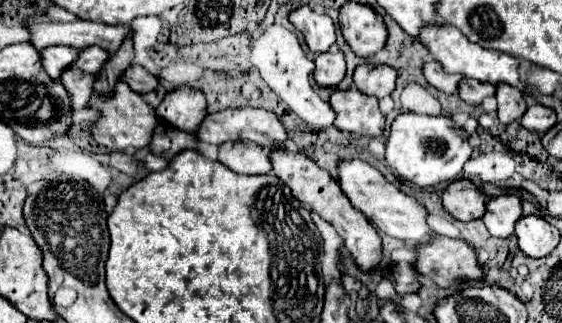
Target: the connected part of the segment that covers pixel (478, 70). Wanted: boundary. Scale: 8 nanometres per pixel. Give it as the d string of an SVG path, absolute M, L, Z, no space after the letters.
M438 24L438 26L424 26L420 30L420 36L416 38L432 56L432 60L440 62L446 72L450 74L462 74L466 78L476 78L482 82L490 82L490 84L498 84L498 82L508 82L512 86L516 86L518 90L524 92L524 86L520 84L518 78L518 60L504 54L504 52L496 52L496 50L486 50L482 46L472 44L460 30L456 30L456 26L452 24Z

